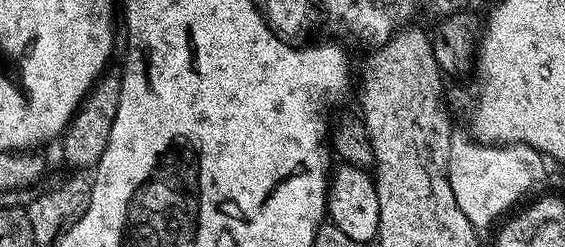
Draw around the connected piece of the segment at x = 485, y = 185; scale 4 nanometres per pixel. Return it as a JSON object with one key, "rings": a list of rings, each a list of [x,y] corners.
{"rings":[[[460,132],[453,133],[450,154],[447,156],[447,174],[455,201],[476,228],[492,223],[514,205],[543,178],[546,166],[548,164],[543,153],[528,144],[491,145]]]}

